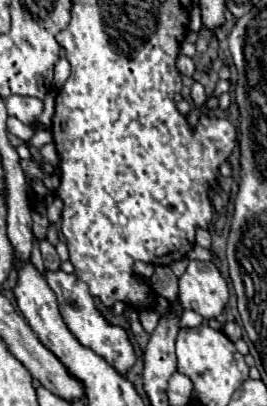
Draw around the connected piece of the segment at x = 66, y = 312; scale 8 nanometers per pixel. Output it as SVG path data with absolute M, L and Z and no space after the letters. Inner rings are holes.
M57 270L57 272L45 272L45 278L47 278L51 290L57 296L61 316L63 316L67 328L71 330L71 334L85 348L91 348L95 354L99 354L101 358L105 358L119 374L125 376L133 368L133 364L137 360L135 350L133 350L133 344L131 344L127 332L121 326L115 326L109 320L105 320L105 316L97 310L97 306L93 302L93 296L89 294L87 284L83 280L79 280L75 274L65 274L65 272Z

